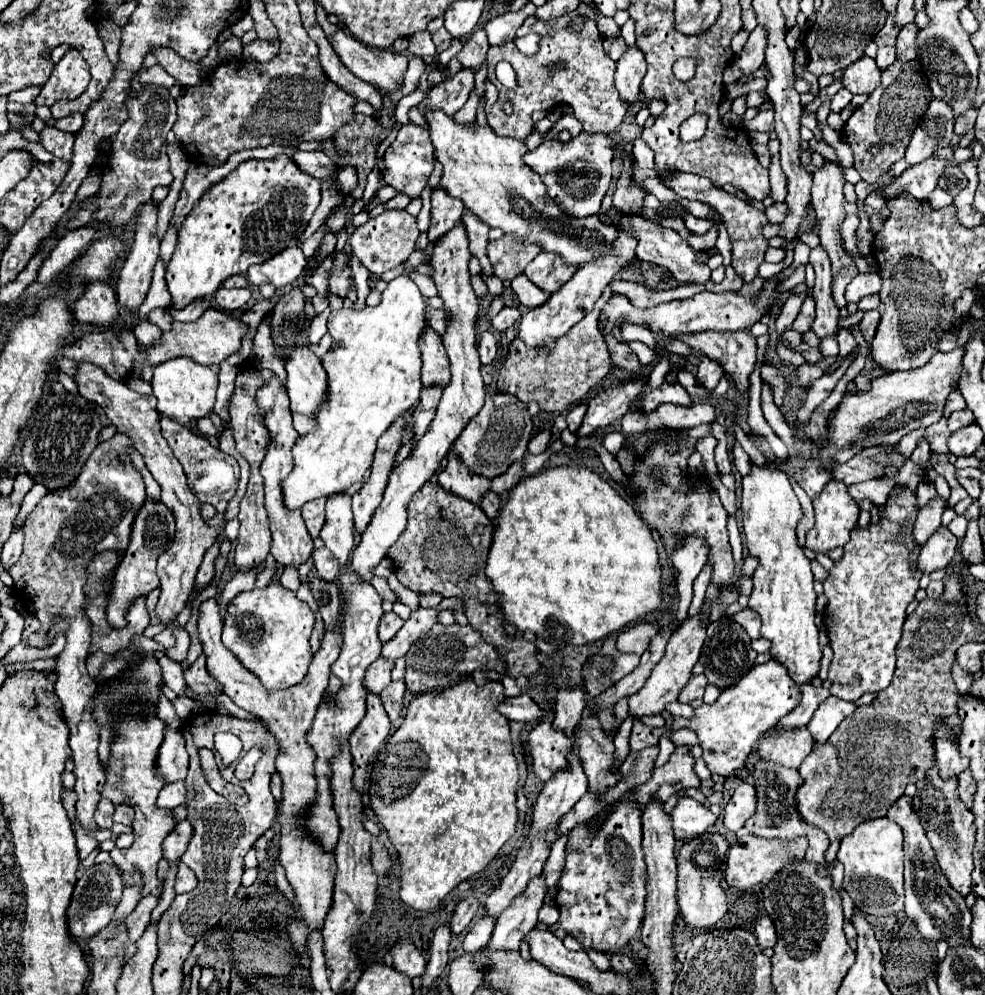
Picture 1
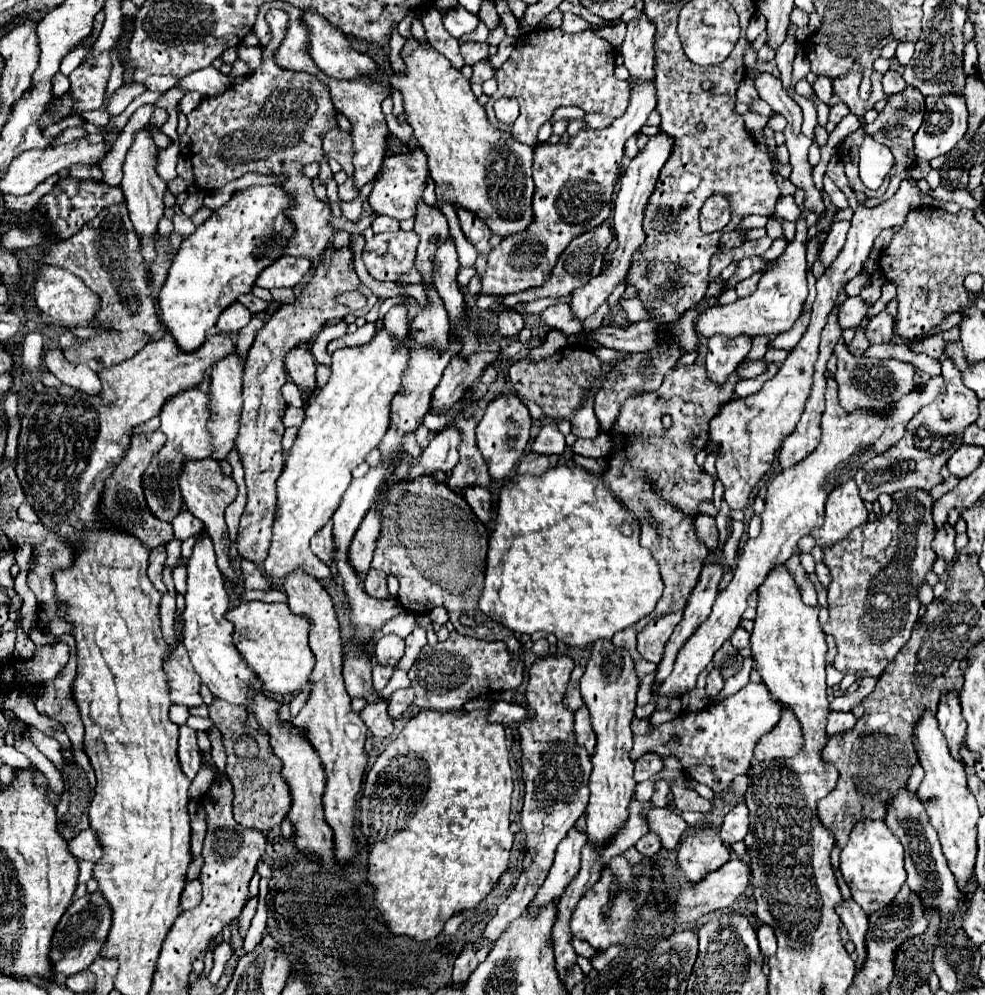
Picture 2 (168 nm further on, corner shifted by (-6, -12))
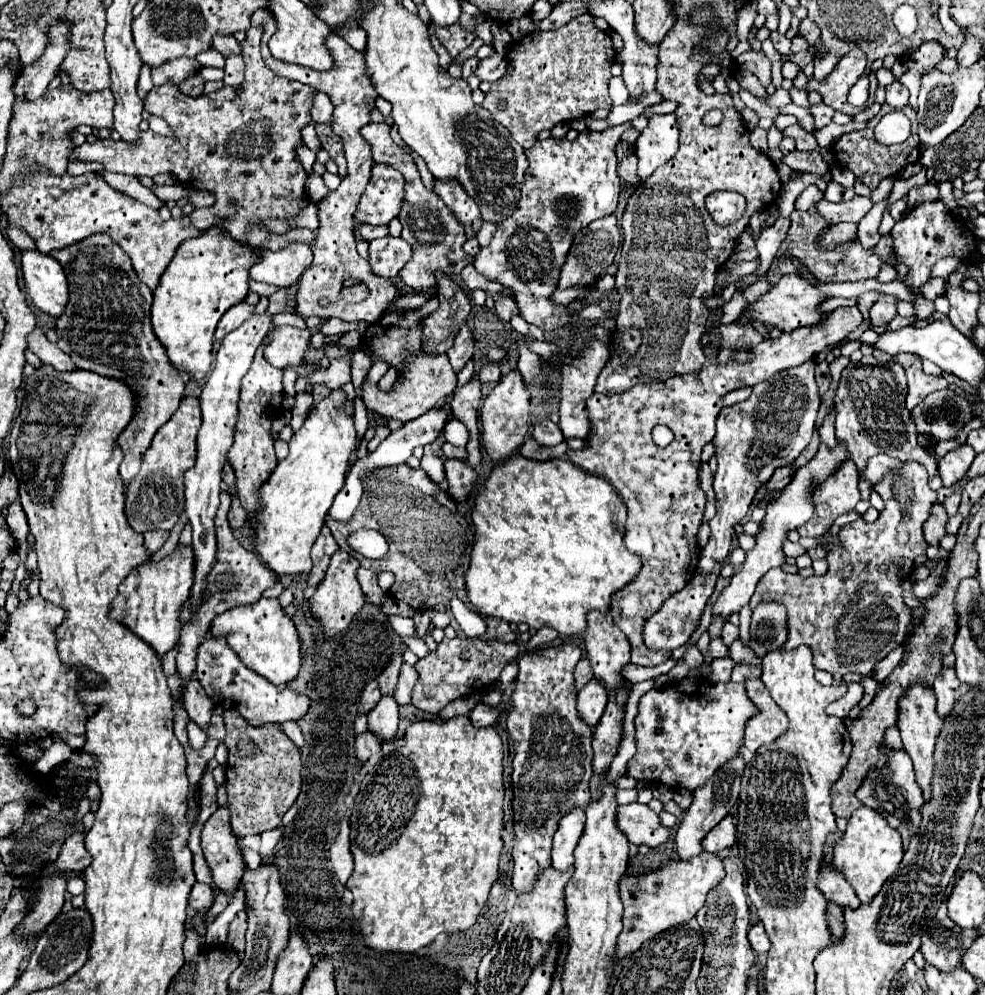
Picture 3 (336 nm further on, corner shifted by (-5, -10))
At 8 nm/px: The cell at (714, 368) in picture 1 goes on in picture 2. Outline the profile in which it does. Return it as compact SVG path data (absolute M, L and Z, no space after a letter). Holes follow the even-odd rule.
M714 335L708 341L708 355L706 355L706 371L710 381L722 385L728 381L730 373L742 363L742 359L750 351L750 337L722 337Z

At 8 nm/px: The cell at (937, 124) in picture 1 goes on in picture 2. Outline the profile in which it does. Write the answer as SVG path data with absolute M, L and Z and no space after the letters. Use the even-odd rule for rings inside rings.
M940 95L926 97L926 113L922 127L914 135L914 151L918 161L932 161L948 153L964 137L968 129L968 109L964 97Z

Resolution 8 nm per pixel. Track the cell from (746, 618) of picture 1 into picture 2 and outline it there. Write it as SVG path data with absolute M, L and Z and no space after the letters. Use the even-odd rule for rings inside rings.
M738 627L738 629L734 631L734 635L732 635L732 645L734 645L734 647L738 647L738 649L748 647L748 645L750 645L750 633L748 633L746 629Z

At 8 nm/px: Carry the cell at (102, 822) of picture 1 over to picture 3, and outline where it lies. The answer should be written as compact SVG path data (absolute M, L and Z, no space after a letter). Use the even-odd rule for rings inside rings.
M75 833L67 837L65 843L61 845L59 857L53 863L53 867L57 871L83 871L85 867L89 867L89 863L91 855L83 845L83 833Z

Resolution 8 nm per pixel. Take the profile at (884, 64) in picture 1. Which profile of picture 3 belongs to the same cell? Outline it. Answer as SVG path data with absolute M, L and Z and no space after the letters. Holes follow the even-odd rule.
M899 81L887 85L885 91L887 91L887 105L891 105L891 107L895 107L895 109L901 109L901 107L907 105L909 91L907 91L907 87L901 85Z

